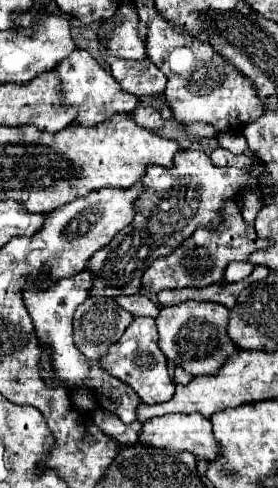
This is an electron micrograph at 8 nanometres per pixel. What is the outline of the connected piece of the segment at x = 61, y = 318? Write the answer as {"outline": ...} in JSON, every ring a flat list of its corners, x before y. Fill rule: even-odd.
{"outline":[[89,269,69,277,69,279,61,279,55,285,51,285,49,289,39,289,37,285,27,287,23,291,25,297,25,305,29,309,29,315,33,319,37,337,43,345,47,345,47,349,51,349,53,353,53,367,55,367,55,375,65,381,71,389,79,389,85,387,83,379,89,371,89,363,87,359,81,355,81,351,73,345,73,335,71,335,71,321,73,321,73,313,75,309,87,299,89,289,93,287,93,273,89,273]]}

